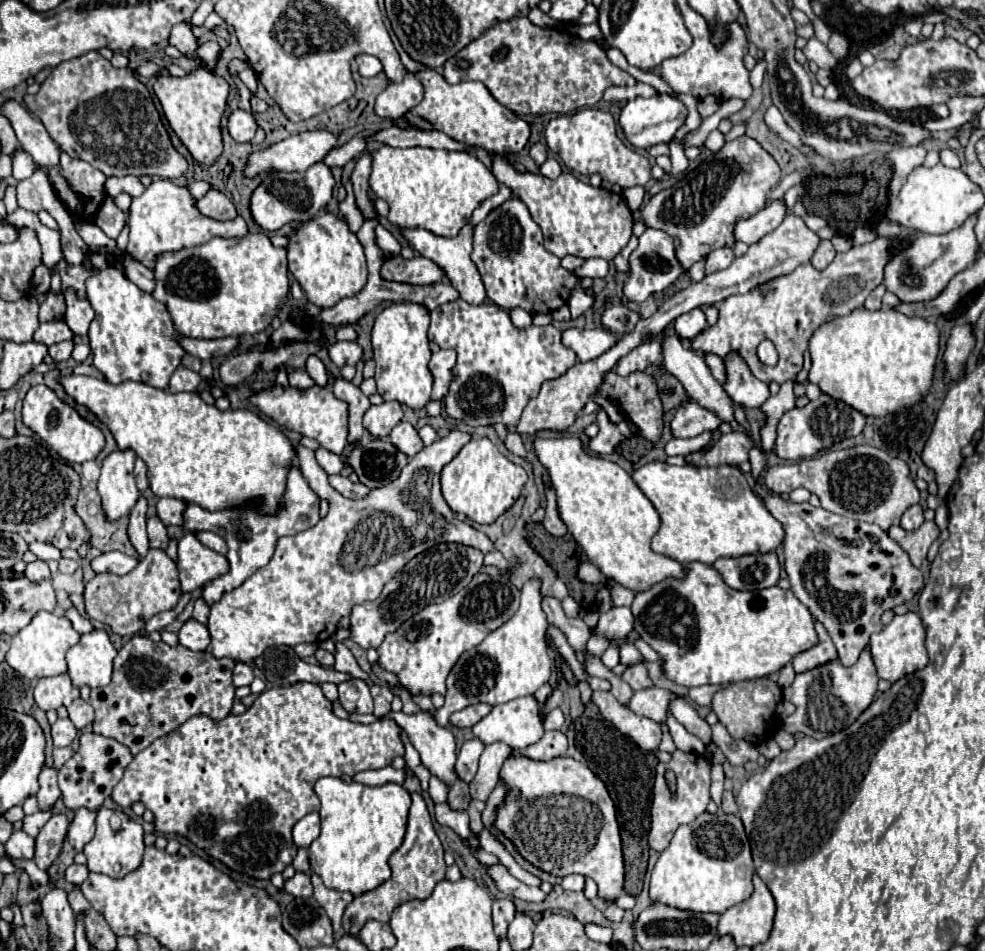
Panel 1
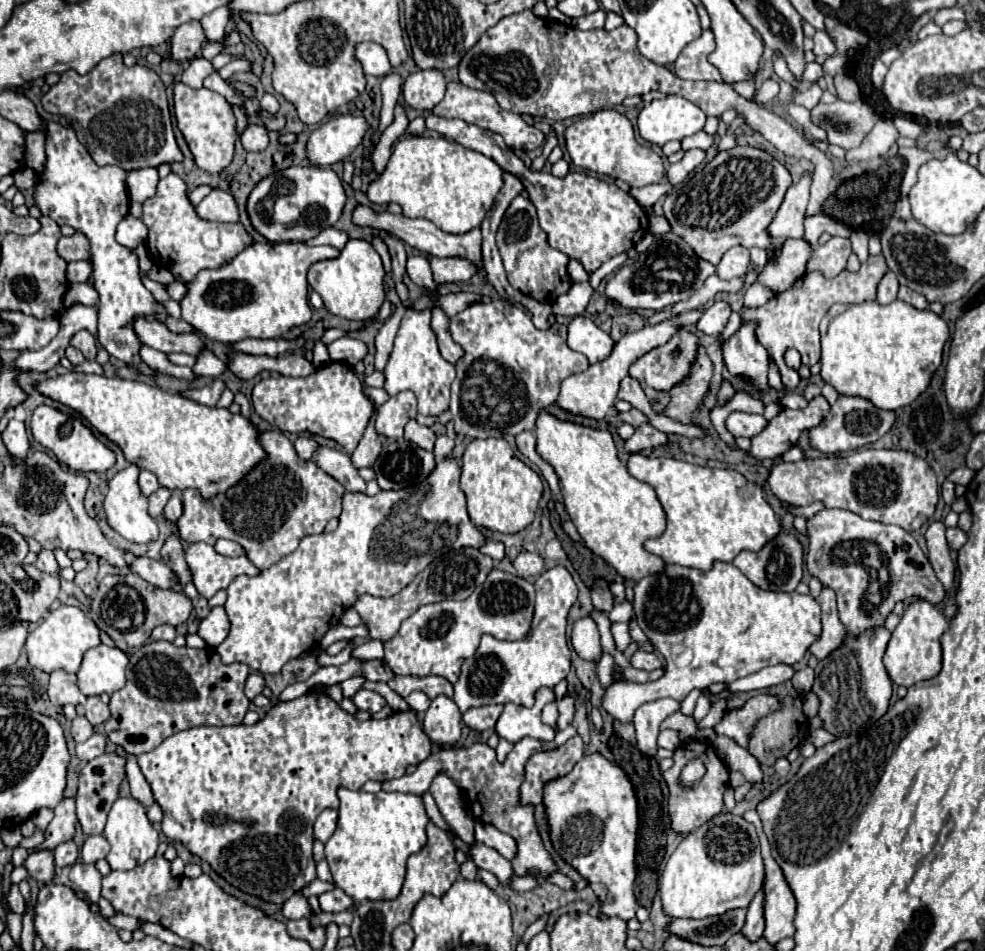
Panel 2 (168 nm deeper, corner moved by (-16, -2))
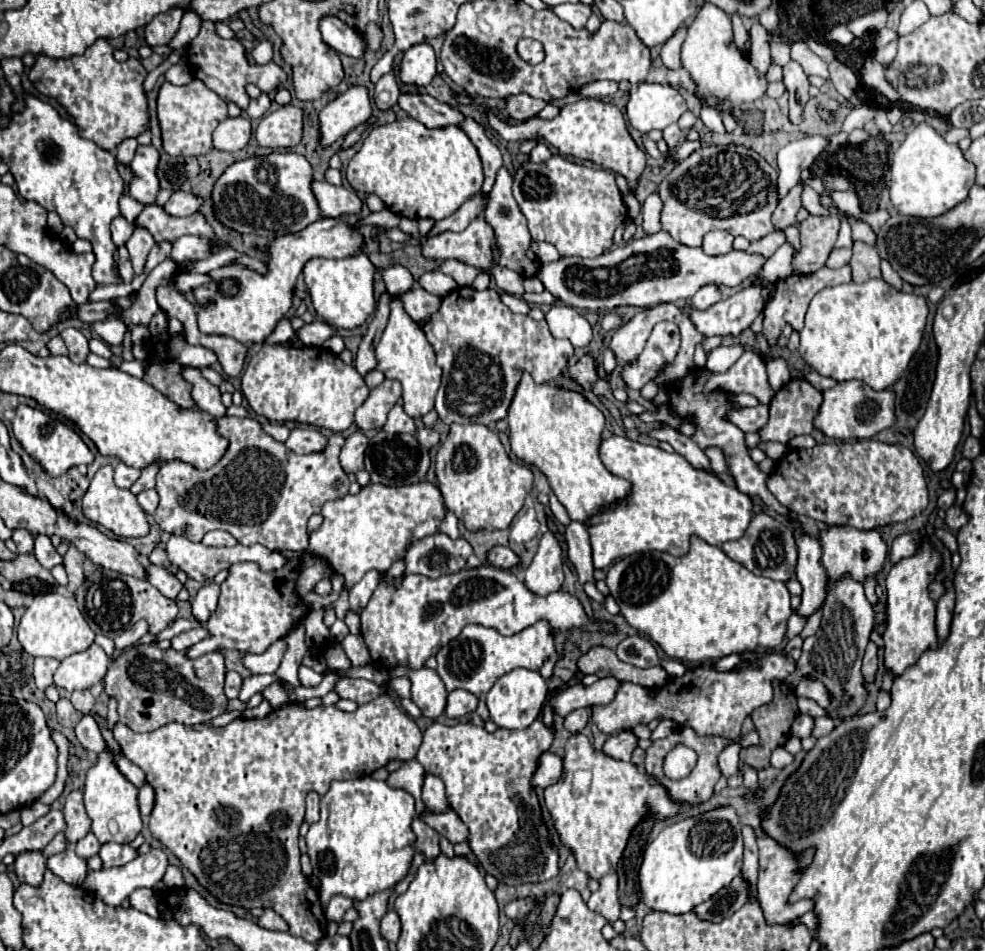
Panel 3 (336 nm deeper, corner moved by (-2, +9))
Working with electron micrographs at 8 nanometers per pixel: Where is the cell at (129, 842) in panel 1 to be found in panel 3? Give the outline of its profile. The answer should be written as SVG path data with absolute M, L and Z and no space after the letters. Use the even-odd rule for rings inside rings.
M110 751L98 753L96 763L86 773L84 805L88 817L92 819L92 833L100 843L108 843L108 841L130 843L140 833L142 819L140 819L136 797L138 797L138 789L120 773L114 755Z

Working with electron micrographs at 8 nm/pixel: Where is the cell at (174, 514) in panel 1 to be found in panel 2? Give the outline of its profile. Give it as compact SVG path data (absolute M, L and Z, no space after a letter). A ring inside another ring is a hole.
M172 492L170 500L168 500L166 508L164 508L164 516L170 522L178 522L178 518L180 518L182 512L184 512L184 508L182 508L182 496L180 496L180 492Z

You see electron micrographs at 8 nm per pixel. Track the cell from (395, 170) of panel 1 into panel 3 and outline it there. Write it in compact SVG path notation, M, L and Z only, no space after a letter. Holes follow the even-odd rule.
M404 117L396 119L394 123L378 125L368 133L360 151L352 157L346 169L346 179L354 191L378 195L384 201L384 205L400 217L410 217L410 219L432 217L438 221L452 215L466 199L480 193L484 173L478 151L464 131L460 131L454 125L428 129L426 125L418 123L412 117Z

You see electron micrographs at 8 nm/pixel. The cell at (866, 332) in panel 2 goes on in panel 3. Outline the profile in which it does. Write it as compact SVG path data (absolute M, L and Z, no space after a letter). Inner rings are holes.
M868 279L866 283L846 283L822 289L810 303L806 313L806 325L800 331L800 355L810 365L810 369L818 371L824 377L832 377L836 381L858 379L870 385L876 391L892 387L902 371L908 367L914 351L920 345L922 331L926 325L928 307L922 295L898 291L888 285L884 279Z

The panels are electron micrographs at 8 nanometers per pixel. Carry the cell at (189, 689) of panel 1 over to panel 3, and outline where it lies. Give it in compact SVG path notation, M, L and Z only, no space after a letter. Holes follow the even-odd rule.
M134 645L122 651L120 657L110 663L108 673L104 677L104 691L110 697L118 699L118 715L124 725L128 725L136 733L150 733L172 721L182 725L198 725L222 715L228 705L228 699L224 695L224 673L224 657L216 651L206 653L194 661L186 657L186 651L162 651L156 645Z

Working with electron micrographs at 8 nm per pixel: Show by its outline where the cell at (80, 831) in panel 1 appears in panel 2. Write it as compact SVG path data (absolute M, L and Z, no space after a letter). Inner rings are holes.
M102 834L88 836L86 842L84 842L84 848L82 848L82 860L86 864L94 864L96 860L106 858L108 850L110 850L110 844L108 844L108 840Z

